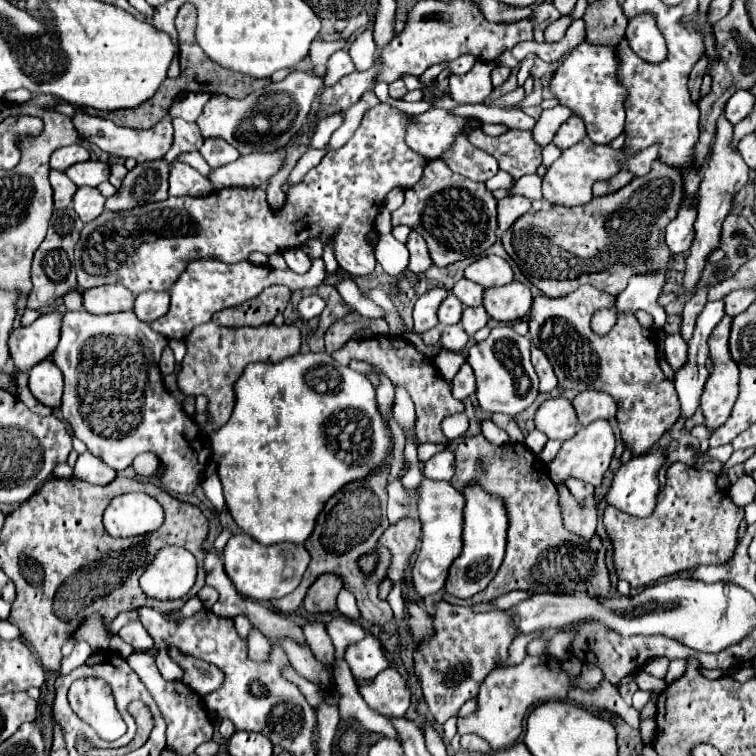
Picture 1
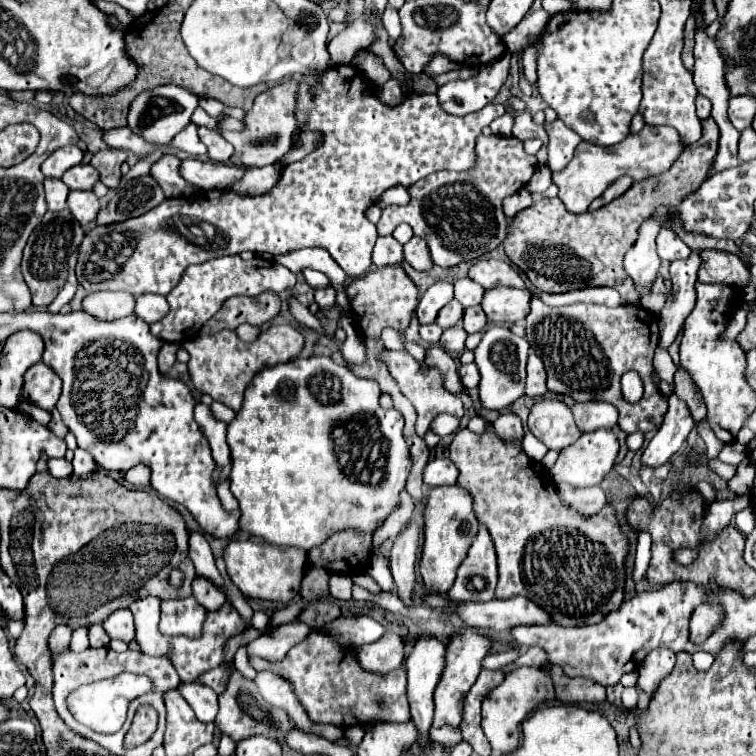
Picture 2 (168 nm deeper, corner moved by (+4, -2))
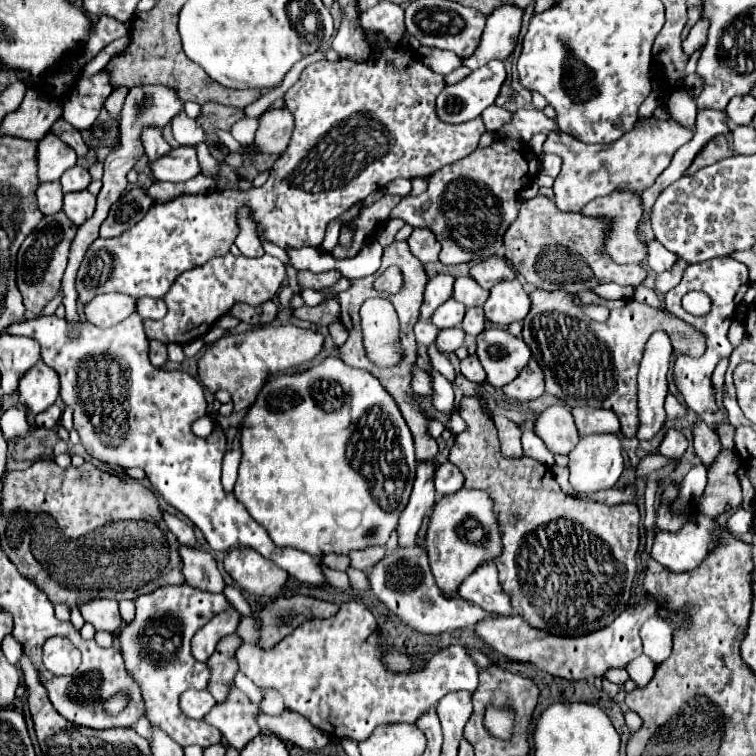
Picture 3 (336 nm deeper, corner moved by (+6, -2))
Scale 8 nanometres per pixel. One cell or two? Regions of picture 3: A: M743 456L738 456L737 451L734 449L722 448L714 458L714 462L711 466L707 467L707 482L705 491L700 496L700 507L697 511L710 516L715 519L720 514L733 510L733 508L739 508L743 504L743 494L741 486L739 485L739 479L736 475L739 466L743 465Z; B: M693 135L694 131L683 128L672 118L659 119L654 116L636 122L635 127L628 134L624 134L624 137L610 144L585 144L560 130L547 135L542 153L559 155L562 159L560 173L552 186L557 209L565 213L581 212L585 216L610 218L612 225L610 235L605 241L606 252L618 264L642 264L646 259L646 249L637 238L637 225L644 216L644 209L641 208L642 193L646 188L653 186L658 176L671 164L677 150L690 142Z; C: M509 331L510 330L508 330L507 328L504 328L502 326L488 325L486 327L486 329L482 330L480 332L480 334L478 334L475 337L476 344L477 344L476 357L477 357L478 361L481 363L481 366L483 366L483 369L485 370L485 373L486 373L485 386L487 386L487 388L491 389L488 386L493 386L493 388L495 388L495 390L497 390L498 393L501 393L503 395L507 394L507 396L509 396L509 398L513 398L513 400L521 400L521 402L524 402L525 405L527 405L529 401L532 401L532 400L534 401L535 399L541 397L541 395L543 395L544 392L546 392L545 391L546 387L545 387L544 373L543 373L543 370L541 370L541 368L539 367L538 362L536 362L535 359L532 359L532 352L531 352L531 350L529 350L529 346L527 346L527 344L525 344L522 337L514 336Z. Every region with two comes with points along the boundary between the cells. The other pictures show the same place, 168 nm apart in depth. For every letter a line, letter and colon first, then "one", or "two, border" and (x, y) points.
A: one
B: two, border (641, 195), (631, 189), (616, 189), (604, 196), (595, 197), (581, 211)
C: two, border (531, 358), (518, 376), (506, 385), (501, 392)

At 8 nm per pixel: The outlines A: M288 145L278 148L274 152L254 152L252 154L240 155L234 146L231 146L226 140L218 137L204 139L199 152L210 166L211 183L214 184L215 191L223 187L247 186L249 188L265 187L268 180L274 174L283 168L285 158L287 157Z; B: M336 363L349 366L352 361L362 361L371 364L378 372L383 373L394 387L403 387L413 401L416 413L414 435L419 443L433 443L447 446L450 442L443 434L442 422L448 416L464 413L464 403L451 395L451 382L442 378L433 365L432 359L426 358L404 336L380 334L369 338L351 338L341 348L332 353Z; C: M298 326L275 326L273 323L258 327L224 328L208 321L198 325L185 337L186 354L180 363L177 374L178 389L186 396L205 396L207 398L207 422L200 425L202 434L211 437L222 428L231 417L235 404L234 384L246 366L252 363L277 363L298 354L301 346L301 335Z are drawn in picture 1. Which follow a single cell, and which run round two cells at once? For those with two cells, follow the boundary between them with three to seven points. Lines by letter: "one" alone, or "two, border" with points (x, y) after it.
A: two, border (239, 154), (233, 161), (210, 169)
B: one
C: one

